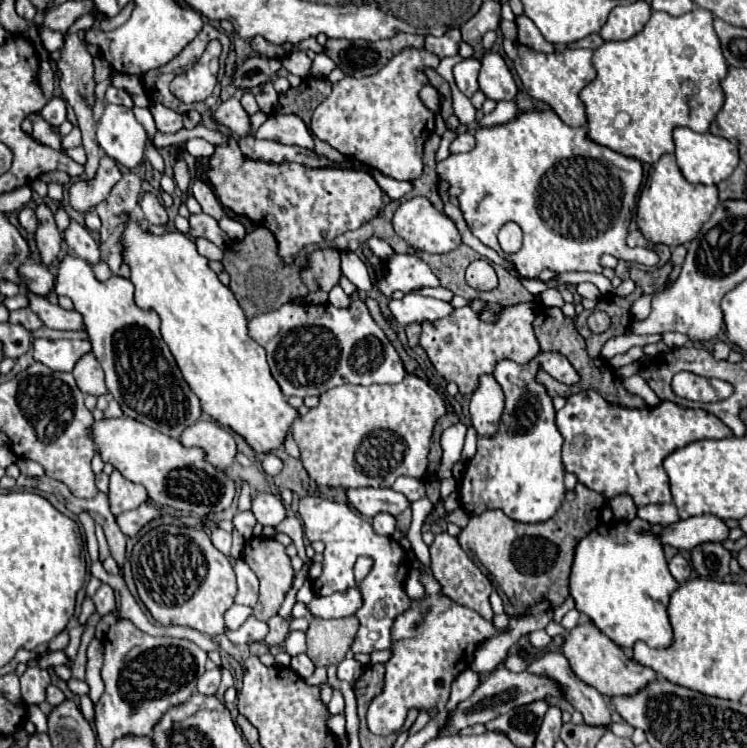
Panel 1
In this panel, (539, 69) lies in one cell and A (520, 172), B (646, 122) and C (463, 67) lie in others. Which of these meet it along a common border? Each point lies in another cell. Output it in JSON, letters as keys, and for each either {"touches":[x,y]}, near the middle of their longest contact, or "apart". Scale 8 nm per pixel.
{"A":{"touches":[564,121]},"B":{"touches":[584,87]},"C":"apart"}

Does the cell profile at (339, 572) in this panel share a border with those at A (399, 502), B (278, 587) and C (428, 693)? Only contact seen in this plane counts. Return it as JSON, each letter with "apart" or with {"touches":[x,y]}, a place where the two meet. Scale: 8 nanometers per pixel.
{"A":{"touches":[358,512]},"B":"apart","C":{"touches":[394,622]}}

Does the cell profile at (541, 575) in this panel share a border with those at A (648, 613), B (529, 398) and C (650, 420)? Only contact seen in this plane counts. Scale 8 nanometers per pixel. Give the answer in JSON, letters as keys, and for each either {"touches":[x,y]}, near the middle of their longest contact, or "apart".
{"A":{"touches":[573,556]},"B":{"touches":[521,521]},"C":{"touches":[593,490]}}

